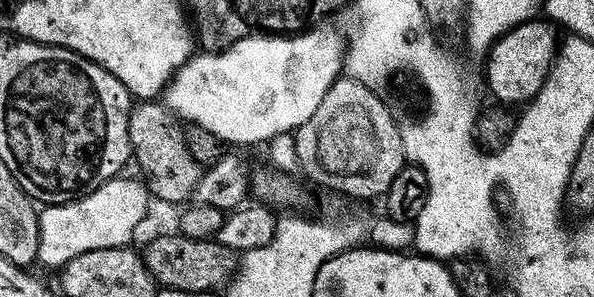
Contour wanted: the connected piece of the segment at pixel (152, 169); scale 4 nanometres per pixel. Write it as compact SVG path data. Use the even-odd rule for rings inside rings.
M143 99L132 104L129 115L129 143L134 164L139 164L147 176L145 185L150 196L161 197L171 205L178 201L186 202L194 194L201 176L201 164L191 154L191 149L183 138L182 127L184 128L180 118L158 100Z

